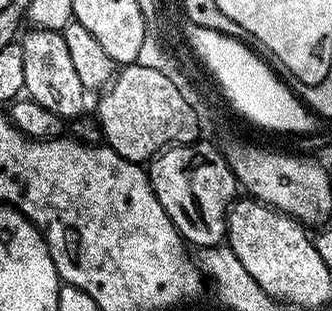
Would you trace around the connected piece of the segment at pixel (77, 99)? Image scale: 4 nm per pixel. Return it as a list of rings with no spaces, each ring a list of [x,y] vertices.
[[[30,28],[28,32],[19,41],[23,51],[24,92],[32,100],[47,107],[47,111],[55,111],[55,115],[62,119],[79,116],[85,109],[87,91],[83,83],[79,83],[79,74],[75,71],[70,53],[67,52],[64,32],[35,28]]]

